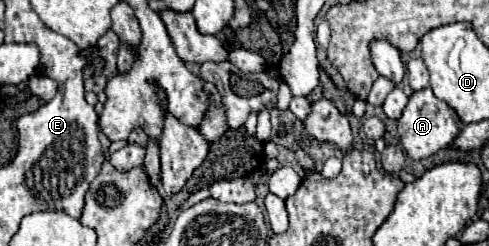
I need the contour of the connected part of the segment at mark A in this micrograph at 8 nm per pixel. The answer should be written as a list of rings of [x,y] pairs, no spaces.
[[[430,87],[422,89],[422,91],[414,91],[410,95],[410,101],[408,101],[402,117],[398,119],[400,143],[406,149],[408,157],[412,157],[414,161],[426,159],[426,157],[438,153],[440,149],[448,147],[458,137],[458,133],[460,133],[460,129],[458,129],[454,111],[444,101],[436,99]]]

